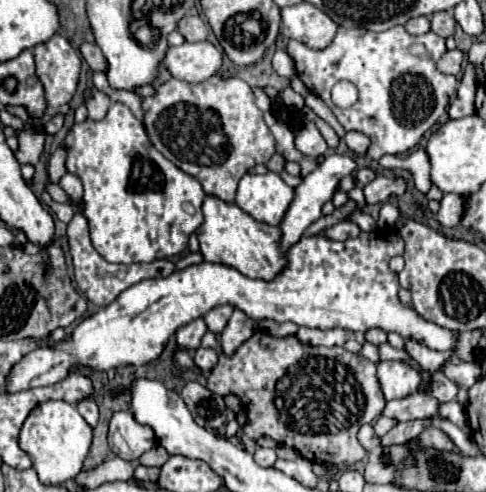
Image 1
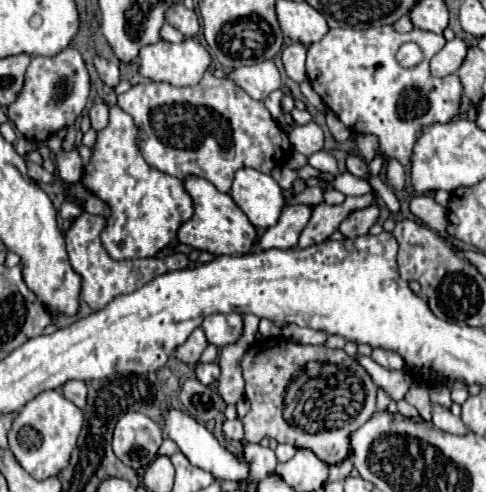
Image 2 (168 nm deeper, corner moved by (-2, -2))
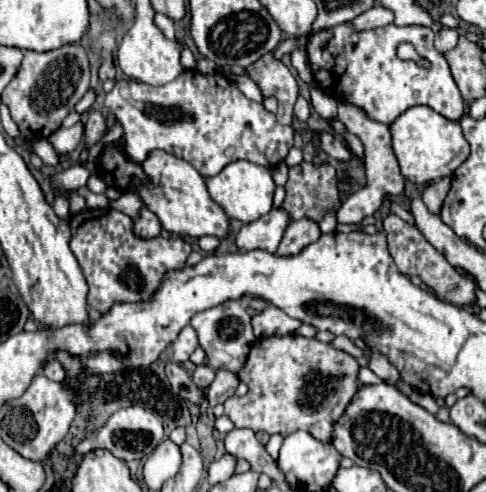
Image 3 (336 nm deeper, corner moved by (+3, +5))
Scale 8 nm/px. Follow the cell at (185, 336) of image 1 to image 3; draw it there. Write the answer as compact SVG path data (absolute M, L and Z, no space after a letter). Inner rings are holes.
M185 326L177 340L173 342L173 360L175 362L185 362L189 360L189 356L193 354L193 350L199 346L199 340L197 340L197 332L191 328L191 326Z

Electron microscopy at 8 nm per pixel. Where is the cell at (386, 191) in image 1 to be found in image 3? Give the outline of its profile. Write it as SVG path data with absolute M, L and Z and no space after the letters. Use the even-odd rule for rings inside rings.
M311 218L295 220L289 224L289 228L287 228L287 232L277 248L277 254L279 256L297 254L307 244L319 240L319 236L321 236L321 230L319 230L319 224L315 220L311 220Z

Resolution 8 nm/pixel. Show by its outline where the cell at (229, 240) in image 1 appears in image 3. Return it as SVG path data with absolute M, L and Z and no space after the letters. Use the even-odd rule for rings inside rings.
M155 150L141 166L149 176L151 184L149 186L137 184L137 192L145 200L149 210L159 218L161 226L167 232L177 236L191 236L191 238L215 236L219 240L231 234L229 216L223 212L223 208L219 208L219 204L215 204L215 200L211 200L205 178L189 162L179 160L173 154Z

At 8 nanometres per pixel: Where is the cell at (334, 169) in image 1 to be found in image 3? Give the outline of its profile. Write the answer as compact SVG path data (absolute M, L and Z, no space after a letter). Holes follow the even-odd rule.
M273 208L267 212L267 216L261 216L255 222L245 224L237 234L237 246L241 250L267 250L275 252L279 248L279 242L283 240L283 234L289 226L291 218L285 208Z

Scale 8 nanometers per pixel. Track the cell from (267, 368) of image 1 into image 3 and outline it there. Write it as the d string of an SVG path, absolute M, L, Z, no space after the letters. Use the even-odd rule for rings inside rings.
M269 336L257 340L245 366L239 370L239 380L249 386L249 392L241 398L225 400L225 414L233 420L237 428L251 428L253 432L269 432L289 436L295 430L305 430L319 442L331 442L333 424L343 416L347 404L353 400L355 392L359 390L359 364L347 352L333 348L333 344L319 342L317 338L303 338L303 336Z

